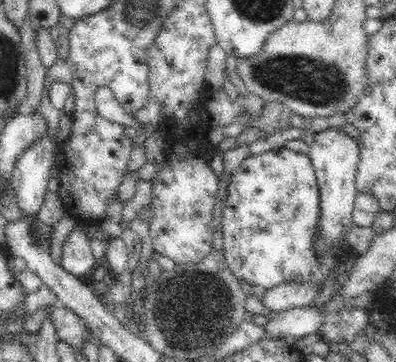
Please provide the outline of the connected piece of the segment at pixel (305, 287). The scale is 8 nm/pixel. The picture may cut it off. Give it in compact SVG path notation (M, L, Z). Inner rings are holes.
M289 282L267 289L262 301L269 310L283 312L313 304L322 290L311 282Z

